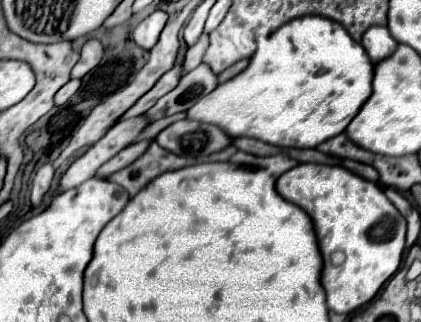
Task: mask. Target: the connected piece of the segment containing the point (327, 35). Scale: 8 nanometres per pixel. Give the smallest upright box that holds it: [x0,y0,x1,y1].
[187,16,373,148]

